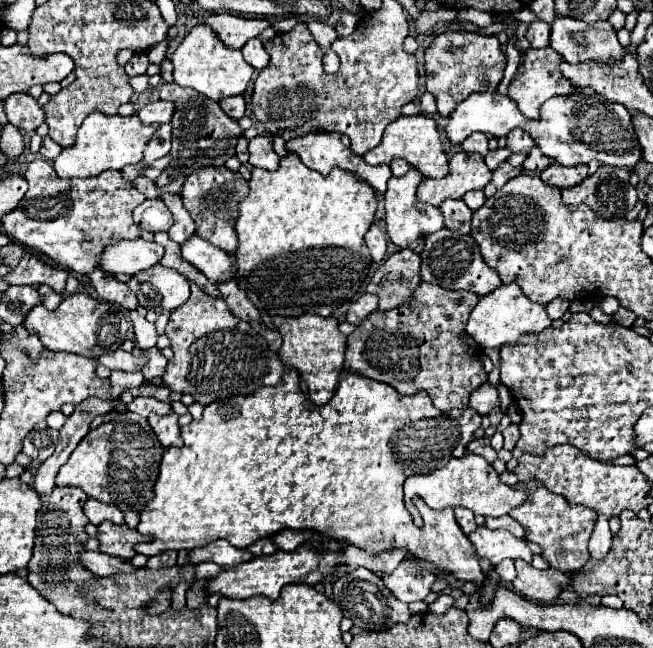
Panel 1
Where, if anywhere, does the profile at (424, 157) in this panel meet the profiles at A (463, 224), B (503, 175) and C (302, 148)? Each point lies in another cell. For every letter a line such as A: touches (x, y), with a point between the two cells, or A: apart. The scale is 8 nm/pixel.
A: apart
B: apart
C: touches (371, 164)

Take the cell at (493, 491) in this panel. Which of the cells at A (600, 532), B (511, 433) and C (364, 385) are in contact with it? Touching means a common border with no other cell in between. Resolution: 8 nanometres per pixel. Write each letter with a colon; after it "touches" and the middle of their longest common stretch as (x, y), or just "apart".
A: apart
B: apart
C: touches (431, 472)

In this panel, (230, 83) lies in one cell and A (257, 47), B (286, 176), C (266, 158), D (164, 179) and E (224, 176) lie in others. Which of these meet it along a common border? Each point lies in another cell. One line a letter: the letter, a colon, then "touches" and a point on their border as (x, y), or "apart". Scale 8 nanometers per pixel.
A: touches (245, 59)
B: apart
C: apart
D: touches (196, 91)
E: apart

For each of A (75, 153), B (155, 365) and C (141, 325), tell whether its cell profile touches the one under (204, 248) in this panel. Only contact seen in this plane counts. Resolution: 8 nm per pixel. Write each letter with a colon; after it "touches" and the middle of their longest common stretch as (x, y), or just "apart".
A: apart
B: apart
C: apart

